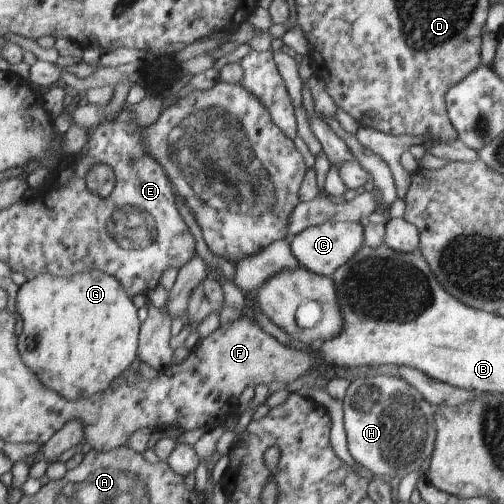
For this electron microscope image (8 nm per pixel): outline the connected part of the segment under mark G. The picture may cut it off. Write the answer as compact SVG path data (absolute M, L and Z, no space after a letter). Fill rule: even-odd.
M97 269L75 273L70 278L41 272L18 286L14 307L21 320L21 334L17 336L19 358L44 387L68 401L86 399L104 391L136 360L139 320L135 306L126 291L121 290L118 279L111 275Z

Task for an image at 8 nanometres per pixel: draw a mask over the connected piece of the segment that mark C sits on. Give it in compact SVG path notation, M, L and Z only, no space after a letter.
M357 221L326 222L303 229L289 240L291 254L298 264L312 273L331 277L344 263L361 249L364 236Z

